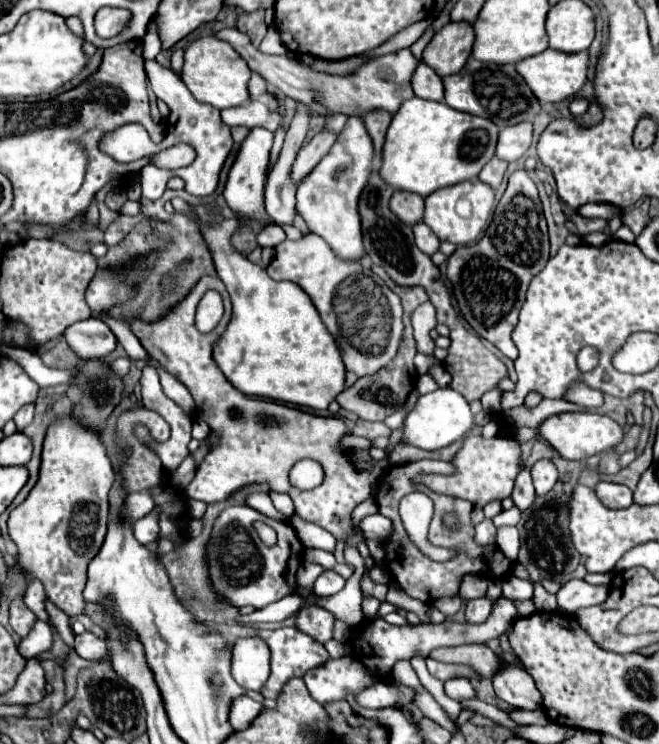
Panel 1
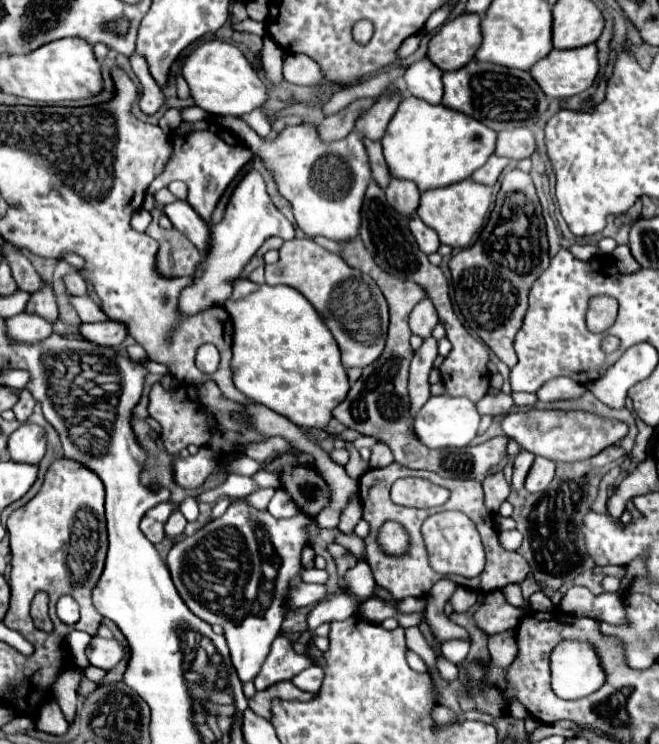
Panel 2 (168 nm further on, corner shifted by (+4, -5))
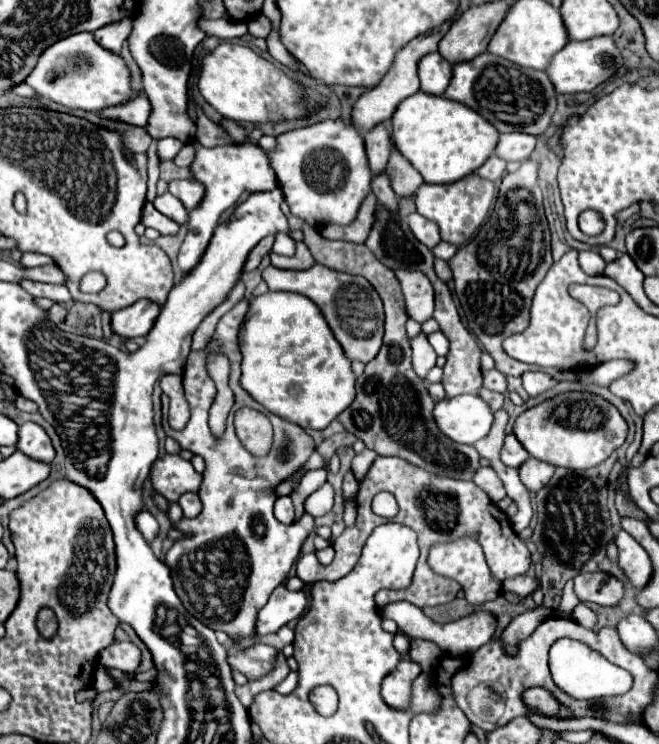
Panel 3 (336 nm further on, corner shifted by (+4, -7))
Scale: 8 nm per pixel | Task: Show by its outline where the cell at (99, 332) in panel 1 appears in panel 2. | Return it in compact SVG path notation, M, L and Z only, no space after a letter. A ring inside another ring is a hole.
M107 320L107 322L97 322L97 324L81 324L79 334L87 342L93 342L97 346L113 348L113 346L119 346L125 340L127 330L121 322Z

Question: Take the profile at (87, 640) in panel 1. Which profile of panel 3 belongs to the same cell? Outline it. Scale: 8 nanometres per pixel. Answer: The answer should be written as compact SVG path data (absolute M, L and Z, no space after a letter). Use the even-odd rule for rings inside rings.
M117 642L99 654L99 664L119 668L123 672L135 672L141 664L141 650L133 642Z

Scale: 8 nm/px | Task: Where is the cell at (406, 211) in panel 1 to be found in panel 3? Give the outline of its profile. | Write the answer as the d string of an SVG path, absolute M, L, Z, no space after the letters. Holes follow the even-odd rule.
M395 144L391 148L387 176L391 178L391 186L397 192L397 196L413 196L417 188L423 184L421 174L401 156L401 152L397 152Z

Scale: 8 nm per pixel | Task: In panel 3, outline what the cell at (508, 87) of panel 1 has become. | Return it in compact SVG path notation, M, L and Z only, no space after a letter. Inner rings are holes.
M489 52L467 62L457 62L453 66L453 78L445 90L445 96L473 108L497 130L503 128L499 132L525 132L533 136L547 130L557 106L555 88L545 72L521 68Z

